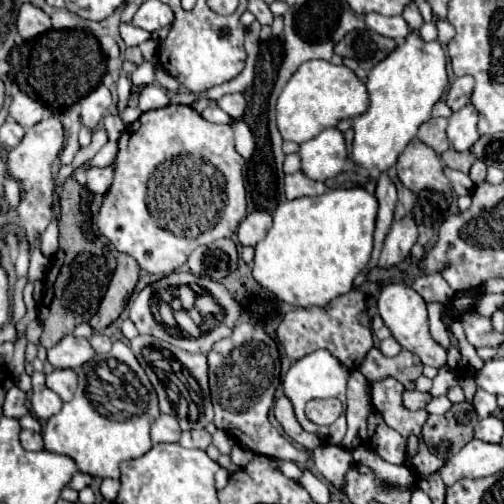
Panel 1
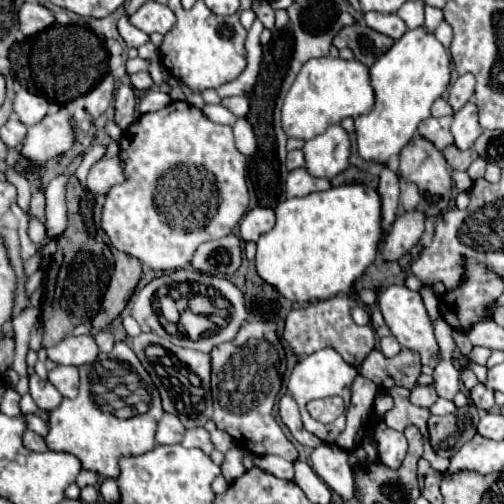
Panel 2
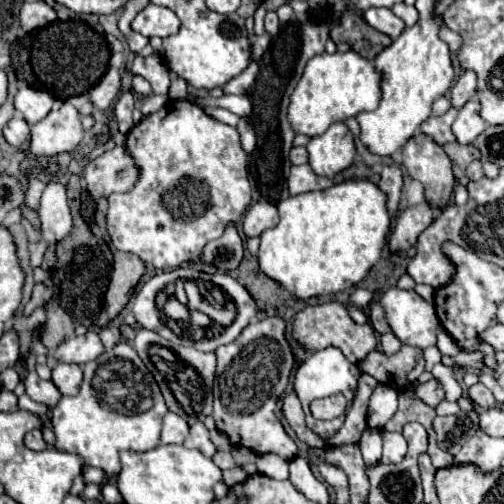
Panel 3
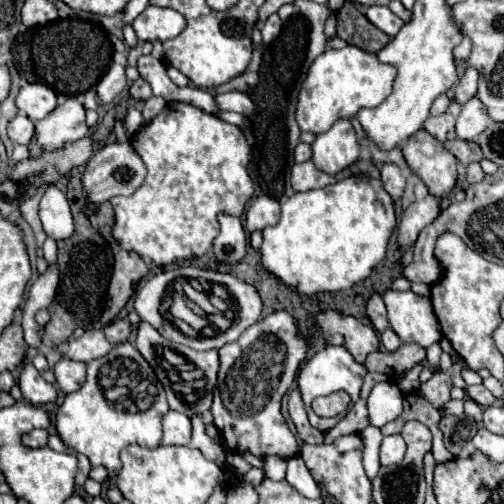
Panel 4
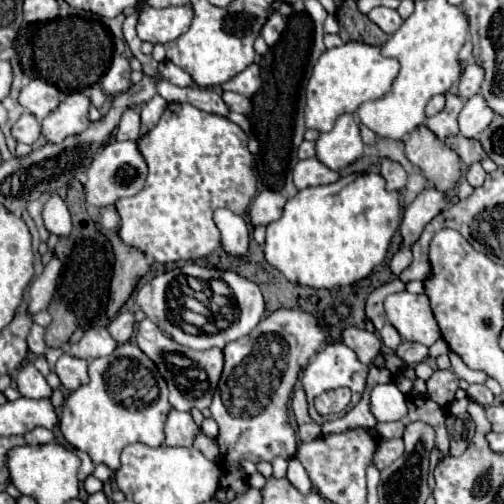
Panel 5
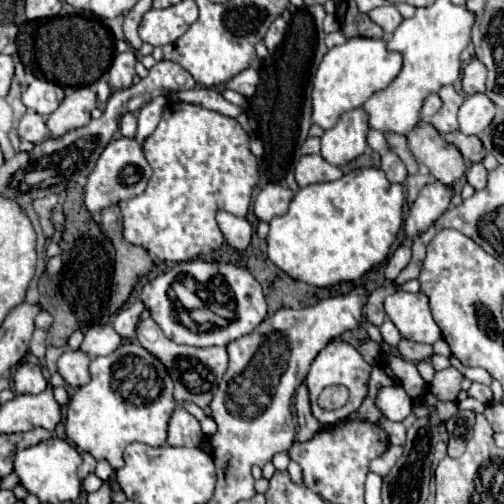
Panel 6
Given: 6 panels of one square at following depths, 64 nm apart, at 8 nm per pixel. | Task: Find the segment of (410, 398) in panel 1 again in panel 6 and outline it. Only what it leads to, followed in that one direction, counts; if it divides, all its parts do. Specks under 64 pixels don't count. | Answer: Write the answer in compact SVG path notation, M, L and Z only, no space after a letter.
M450 366L446 370L436 372L434 380L428 384L428 388L438 400L448 402L448 400L456 400L458 392L460 392L460 382L462 382L462 374Z

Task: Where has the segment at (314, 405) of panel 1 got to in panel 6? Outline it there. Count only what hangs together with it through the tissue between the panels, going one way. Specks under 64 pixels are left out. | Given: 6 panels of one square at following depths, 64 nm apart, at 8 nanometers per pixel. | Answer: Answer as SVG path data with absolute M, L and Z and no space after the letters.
M332 386L326 388L320 396L318 396L318 406L324 410L338 410L348 402L348 388L344 386Z

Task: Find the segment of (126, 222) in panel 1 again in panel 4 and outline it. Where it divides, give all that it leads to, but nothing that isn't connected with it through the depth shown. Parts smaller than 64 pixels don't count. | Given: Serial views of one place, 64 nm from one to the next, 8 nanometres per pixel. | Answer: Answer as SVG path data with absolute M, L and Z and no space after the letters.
M170 102L166 104L166 108L154 118L150 120L148 124L144 124L132 138L132 148L136 150L136 154L144 160L144 166L148 170L146 174L146 180L142 182L142 186L132 194L132 196L114 196L110 200L112 208L114 208L114 224L112 224L112 236L114 240L124 248L124 250L132 250L136 254L140 254L142 258L148 258L152 260L156 266L170 266L174 262L180 262L180 260L190 260L190 258L198 258L202 254L208 252L208 248L212 246L212 240L218 236L218 230L220 230L220 224L218 224L218 214L230 214L230 216L242 216L248 200L252 198L254 194L254 184L248 176L248 162L250 162L250 146L246 144L246 138L242 134L242 130L238 126L232 126L220 118L216 118L214 114L206 114L202 112L200 108L192 106L192 104L184 104L184 102Z

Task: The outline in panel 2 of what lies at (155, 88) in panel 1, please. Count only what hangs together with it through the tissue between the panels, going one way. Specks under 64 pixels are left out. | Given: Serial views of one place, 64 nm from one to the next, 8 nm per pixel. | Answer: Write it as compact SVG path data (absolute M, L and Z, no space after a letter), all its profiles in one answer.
M152 86L152 88L140 98L138 110L140 110L142 114L146 114L146 112L156 112L156 110L168 106L170 102L172 102L172 98L168 96L166 90L162 90L160 86Z

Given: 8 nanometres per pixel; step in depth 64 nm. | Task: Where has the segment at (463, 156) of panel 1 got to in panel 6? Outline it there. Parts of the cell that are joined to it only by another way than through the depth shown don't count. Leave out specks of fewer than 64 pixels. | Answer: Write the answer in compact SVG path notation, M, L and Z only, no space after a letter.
M450 132L446 136L446 142L456 146L466 162L482 162L486 156L484 146L476 136L464 136L462 132Z

